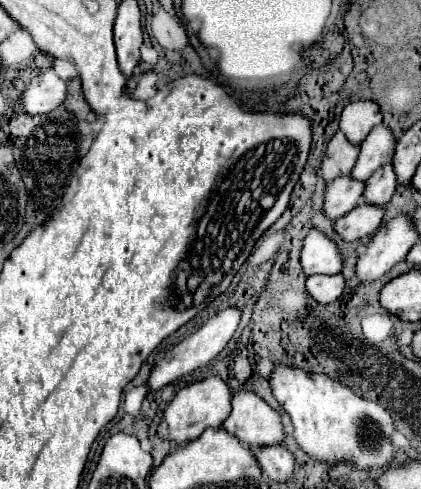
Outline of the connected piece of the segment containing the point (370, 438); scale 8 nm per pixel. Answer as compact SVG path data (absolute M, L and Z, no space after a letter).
M276 364L268 382L278 404L292 416L294 438L306 454L328 464L352 460L360 470L388 468L394 454L388 438L394 426L390 414L382 406L364 400L352 388L326 374L304 372L288 364Z

